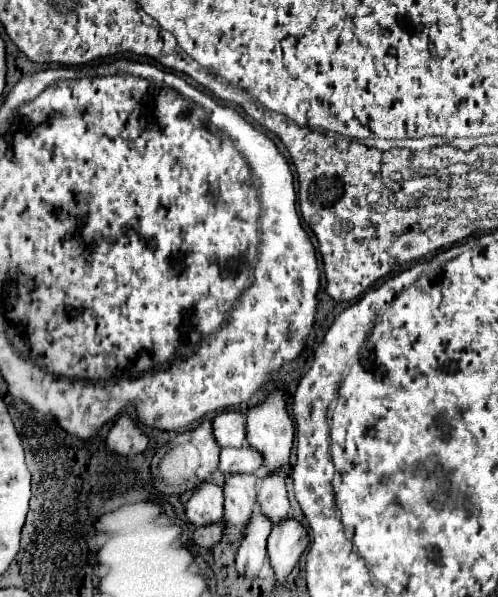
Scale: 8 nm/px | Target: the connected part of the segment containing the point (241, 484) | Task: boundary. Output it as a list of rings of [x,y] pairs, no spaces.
[[[226,475],[224,483],[224,523],[228,527],[226,541],[238,545],[244,527],[250,521],[250,515],[254,511],[256,495],[258,495],[258,477],[256,475]]]

